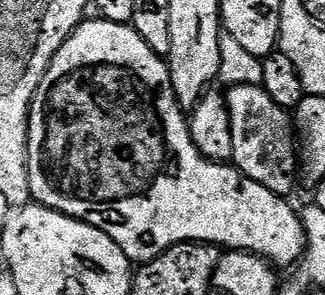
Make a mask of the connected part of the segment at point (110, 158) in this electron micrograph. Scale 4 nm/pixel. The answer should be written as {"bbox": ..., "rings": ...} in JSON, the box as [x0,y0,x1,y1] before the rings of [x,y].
{"bbox":[28,17,307,269],"rings":[[[95,17],[92,23],[84,21],[65,40],[61,49],[57,49],[31,102],[31,116],[28,121],[28,173],[31,197],[38,206],[60,211],[70,219],[79,219],[82,223],[101,229],[135,265],[153,261],[158,255],[178,243],[214,243],[220,248],[232,251],[251,251],[279,269],[289,266],[290,263],[298,264],[302,260],[304,251],[307,250],[307,232],[303,230],[300,212],[295,212],[287,204],[288,200],[284,196],[265,189],[265,185],[252,183],[249,177],[240,175],[239,168],[234,165],[215,163],[212,159],[203,156],[195,143],[195,138],[191,136],[188,116],[175,95],[164,56],[153,53],[153,49],[145,45],[145,41],[135,32],[135,28],[126,23],[113,24],[102,17]]]}

